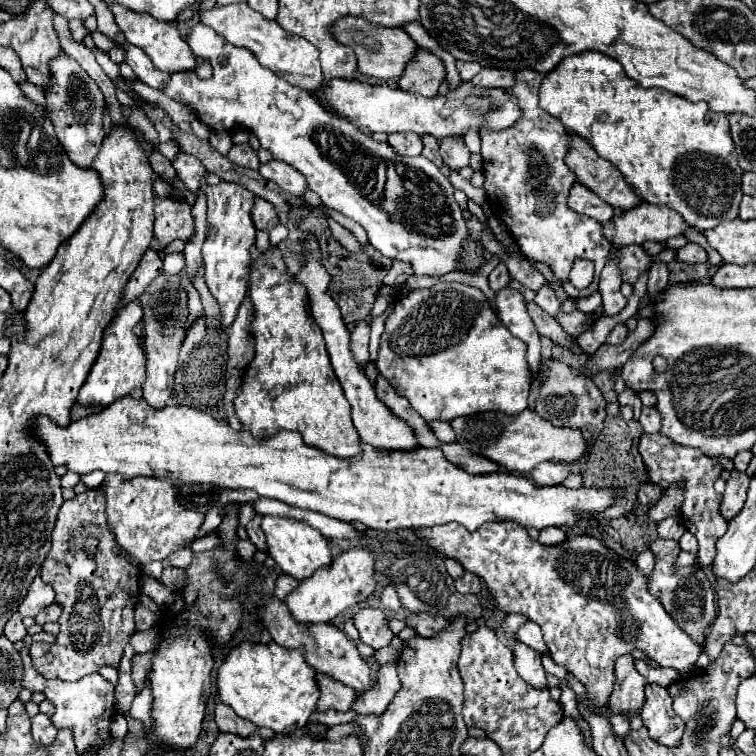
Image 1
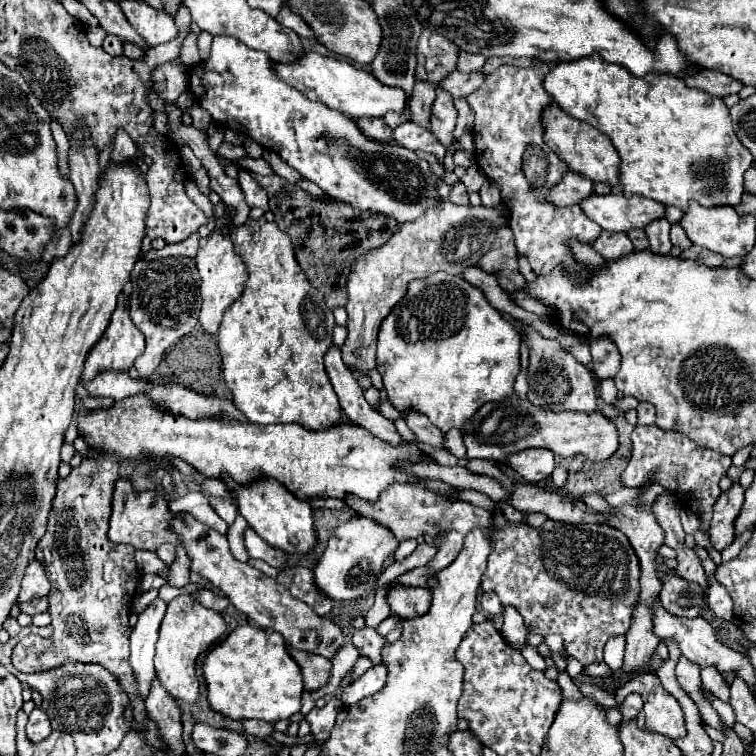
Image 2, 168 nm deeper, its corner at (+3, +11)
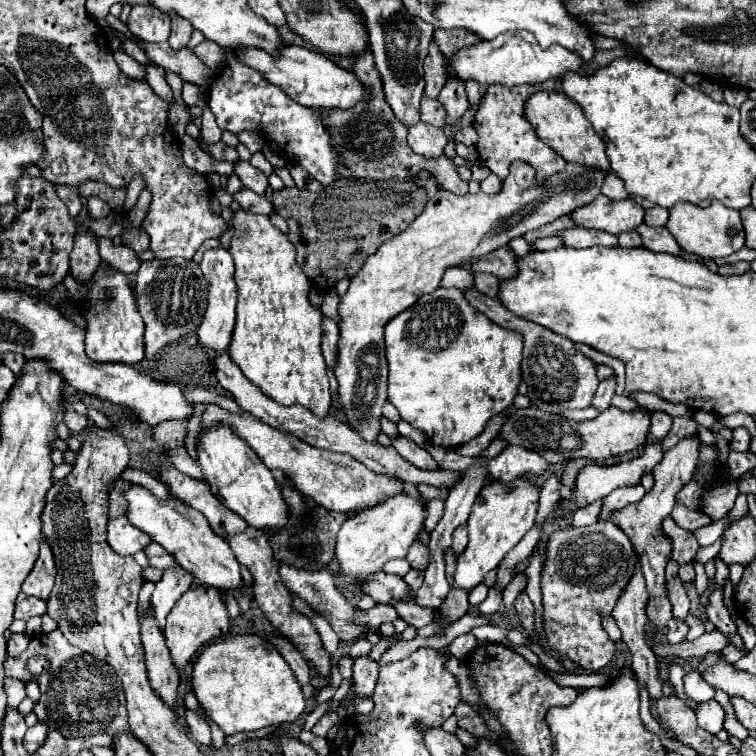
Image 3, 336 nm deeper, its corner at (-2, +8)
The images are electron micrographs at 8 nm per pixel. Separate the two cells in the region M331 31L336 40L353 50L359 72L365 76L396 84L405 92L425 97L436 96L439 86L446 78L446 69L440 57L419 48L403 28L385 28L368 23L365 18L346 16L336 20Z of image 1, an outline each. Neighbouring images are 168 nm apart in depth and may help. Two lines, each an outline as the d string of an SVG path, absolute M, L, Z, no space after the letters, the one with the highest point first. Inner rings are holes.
M346 16L336 20L331 31L341 44L350 47L357 58L357 67L361 74L396 84L404 74L408 63L415 58L418 46L403 28L385 28L379 24L368 23L365 18Z
M418 48L415 58L408 63L396 85L405 92L431 97L438 94L438 88L445 78L446 69L440 57Z

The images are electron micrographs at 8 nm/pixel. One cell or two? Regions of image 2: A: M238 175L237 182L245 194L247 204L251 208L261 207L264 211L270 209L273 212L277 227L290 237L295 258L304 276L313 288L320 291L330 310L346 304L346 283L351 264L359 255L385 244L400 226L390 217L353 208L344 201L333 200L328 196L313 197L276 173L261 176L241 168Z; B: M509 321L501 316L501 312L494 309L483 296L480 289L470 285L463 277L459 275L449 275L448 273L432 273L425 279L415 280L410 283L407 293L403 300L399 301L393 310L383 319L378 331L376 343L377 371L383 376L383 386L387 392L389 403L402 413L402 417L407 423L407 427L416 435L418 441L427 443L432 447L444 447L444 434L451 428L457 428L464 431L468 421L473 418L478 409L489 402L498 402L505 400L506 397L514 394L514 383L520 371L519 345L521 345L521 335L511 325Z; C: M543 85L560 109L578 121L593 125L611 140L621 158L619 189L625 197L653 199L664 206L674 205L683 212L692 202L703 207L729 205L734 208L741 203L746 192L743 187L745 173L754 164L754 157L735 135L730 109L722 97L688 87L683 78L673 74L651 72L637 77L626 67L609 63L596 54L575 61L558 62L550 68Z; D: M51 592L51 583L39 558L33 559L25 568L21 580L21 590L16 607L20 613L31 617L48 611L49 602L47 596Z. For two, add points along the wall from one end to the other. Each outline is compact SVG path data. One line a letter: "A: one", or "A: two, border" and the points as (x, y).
A: two, border (253, 174), (252, 176), (256, 182), (267, 193), (268, 208)
B: two, border (402, 414), (410, 409), (418, 411), (444, 433)
C: one
D: two, border (45, 598), (41, 596), (18, 602)

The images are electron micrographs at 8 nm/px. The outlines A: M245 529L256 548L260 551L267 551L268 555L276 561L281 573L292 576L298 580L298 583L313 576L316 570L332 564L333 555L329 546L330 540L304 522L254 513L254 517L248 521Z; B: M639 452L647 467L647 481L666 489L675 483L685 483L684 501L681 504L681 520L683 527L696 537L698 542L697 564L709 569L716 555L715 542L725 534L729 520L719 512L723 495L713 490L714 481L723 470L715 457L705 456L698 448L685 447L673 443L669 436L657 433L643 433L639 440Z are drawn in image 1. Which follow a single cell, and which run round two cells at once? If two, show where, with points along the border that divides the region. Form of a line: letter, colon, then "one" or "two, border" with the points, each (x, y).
A: two, border (264, 516), (260, 521), (260, 527), (263, 531), (267, 550)
B: one

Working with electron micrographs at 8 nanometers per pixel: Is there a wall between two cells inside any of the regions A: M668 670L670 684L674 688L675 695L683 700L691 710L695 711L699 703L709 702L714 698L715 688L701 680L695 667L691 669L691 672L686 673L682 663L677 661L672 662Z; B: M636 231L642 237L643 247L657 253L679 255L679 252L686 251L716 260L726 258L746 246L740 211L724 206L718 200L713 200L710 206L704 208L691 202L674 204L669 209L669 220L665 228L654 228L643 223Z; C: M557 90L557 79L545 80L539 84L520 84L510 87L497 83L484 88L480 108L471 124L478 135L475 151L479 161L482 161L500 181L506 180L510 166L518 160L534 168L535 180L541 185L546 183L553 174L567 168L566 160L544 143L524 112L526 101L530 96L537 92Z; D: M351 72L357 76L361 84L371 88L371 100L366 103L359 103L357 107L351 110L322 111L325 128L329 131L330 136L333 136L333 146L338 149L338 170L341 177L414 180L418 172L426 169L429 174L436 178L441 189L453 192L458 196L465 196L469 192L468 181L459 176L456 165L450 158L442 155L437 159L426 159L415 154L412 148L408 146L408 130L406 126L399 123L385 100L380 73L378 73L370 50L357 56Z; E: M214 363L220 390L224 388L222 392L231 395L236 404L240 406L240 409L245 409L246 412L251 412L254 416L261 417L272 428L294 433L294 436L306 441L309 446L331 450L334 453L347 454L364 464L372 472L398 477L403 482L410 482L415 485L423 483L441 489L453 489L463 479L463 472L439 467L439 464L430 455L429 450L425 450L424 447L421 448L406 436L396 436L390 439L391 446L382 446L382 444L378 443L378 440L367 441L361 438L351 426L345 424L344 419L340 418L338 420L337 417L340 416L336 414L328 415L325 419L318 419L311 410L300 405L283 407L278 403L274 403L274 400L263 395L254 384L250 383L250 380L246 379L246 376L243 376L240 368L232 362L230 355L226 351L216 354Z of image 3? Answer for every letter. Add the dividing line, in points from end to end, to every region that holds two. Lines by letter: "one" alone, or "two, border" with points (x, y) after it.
A: two, border (686, 673), (682, 679), (683, 690), (698, 703)
B: two, border (665, 226), (674, 238), (683, 250)
C: one
D: one
E: two, border (391, 444), (406, 460), (418, 467), (428, 469), (438, 467)

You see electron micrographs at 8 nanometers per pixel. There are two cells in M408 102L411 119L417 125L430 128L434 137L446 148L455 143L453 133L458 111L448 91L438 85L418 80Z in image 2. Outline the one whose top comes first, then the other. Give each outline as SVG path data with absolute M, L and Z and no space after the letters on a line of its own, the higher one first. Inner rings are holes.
M418 80L411 98L408 99L412 113L411 119L422 128L430 128L429 117L437 95L437 87L438 85Z
M438 86L435 102L429 117L430 130L446 148L454 144L453 133L456 127L458 111L455 109L451 94Z

